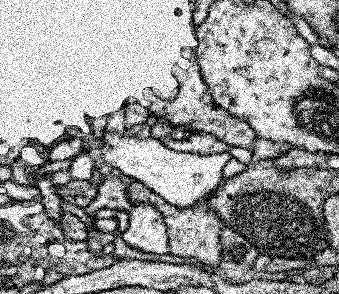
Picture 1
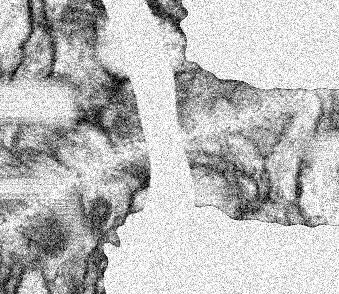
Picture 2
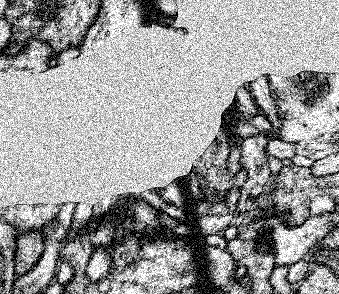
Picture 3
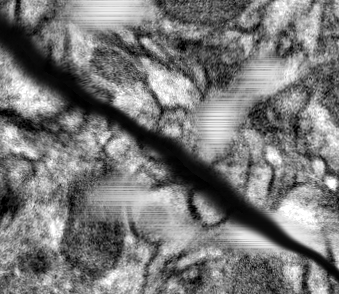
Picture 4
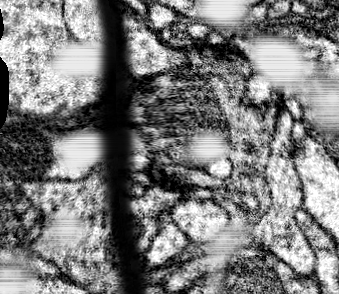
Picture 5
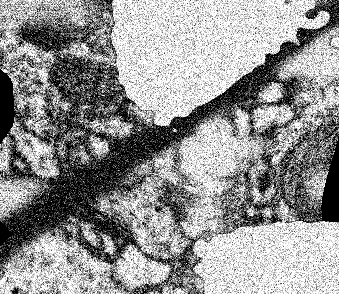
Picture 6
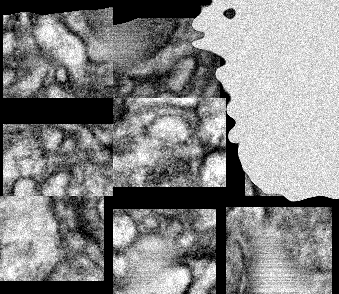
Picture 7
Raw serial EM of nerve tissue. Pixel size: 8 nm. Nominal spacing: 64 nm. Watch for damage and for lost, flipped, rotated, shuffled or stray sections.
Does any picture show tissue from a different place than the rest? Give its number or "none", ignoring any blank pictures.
1

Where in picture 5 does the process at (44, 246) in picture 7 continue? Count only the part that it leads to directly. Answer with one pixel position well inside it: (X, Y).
(327, 198)

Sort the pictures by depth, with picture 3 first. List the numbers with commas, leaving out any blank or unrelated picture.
3, 6, 7, 4, 2, 5

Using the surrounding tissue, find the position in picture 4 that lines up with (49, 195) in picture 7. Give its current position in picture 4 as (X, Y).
(288, 174)

